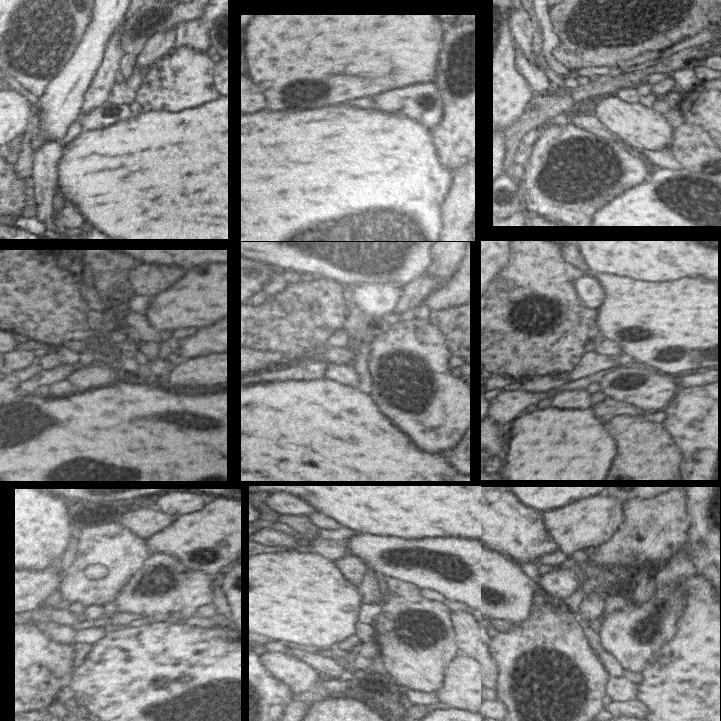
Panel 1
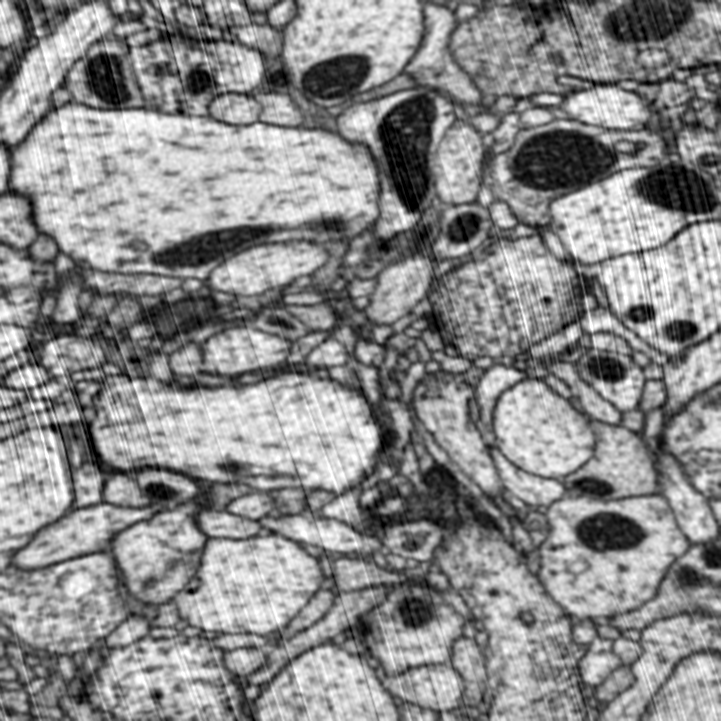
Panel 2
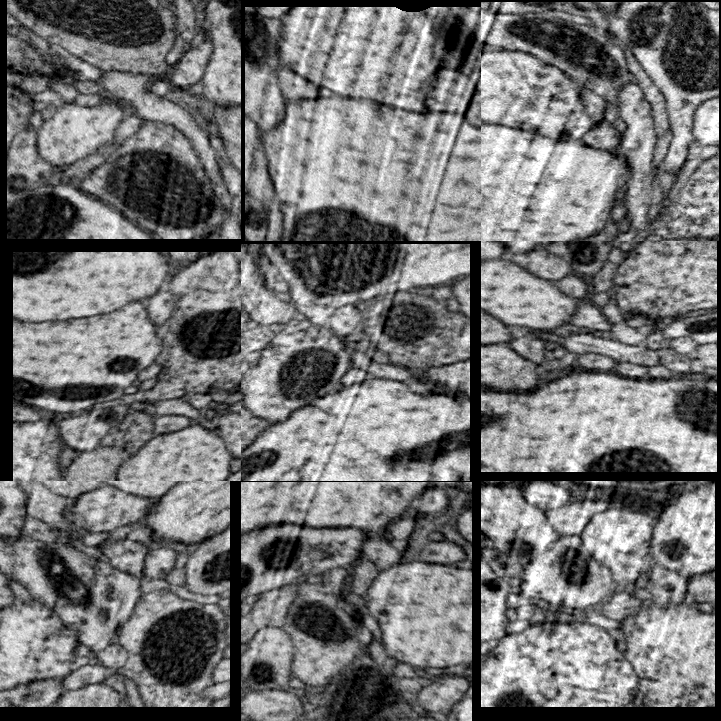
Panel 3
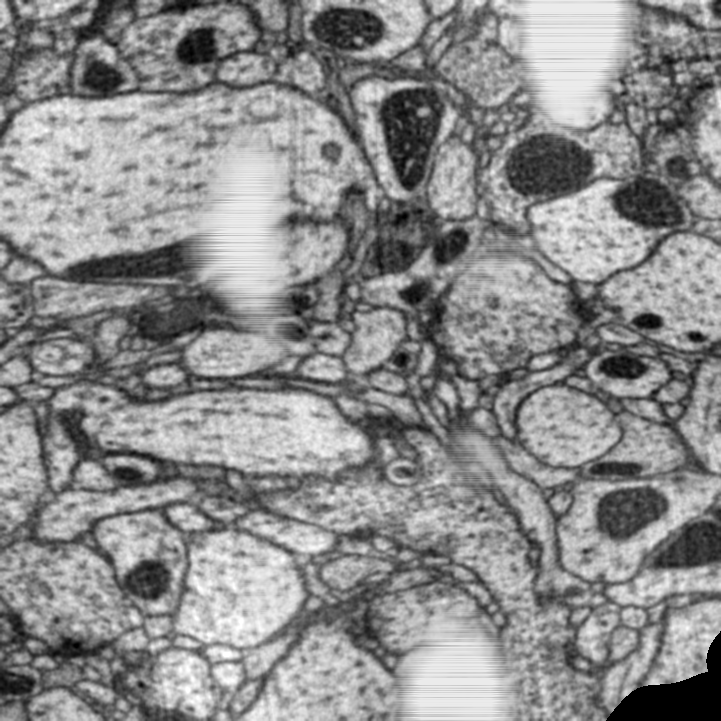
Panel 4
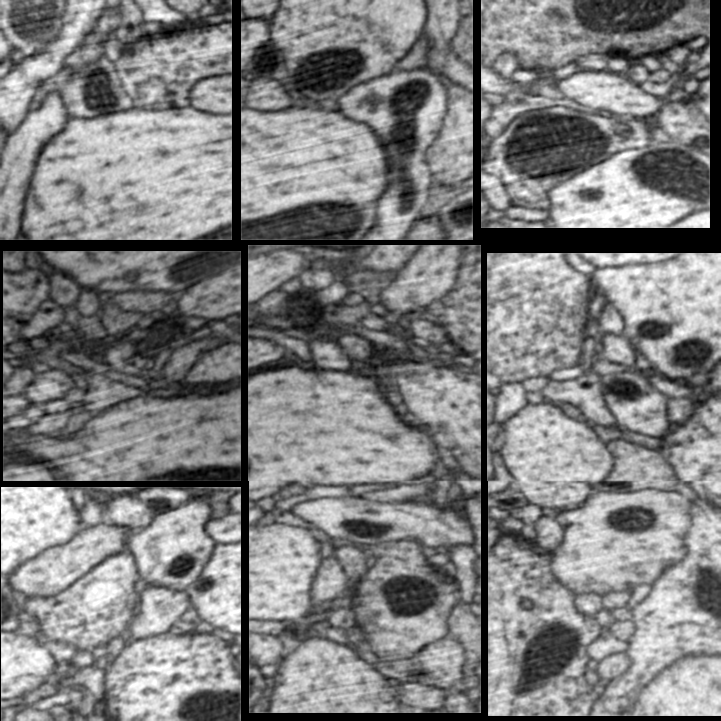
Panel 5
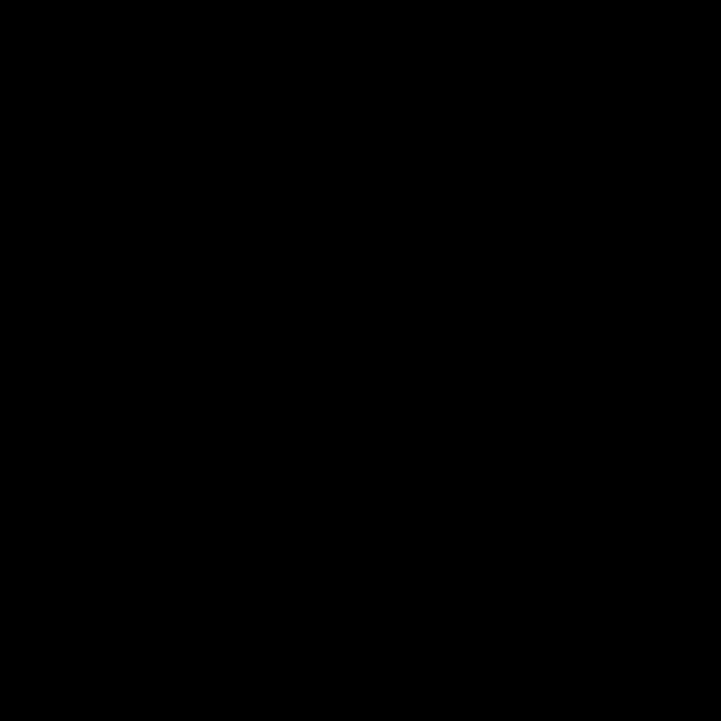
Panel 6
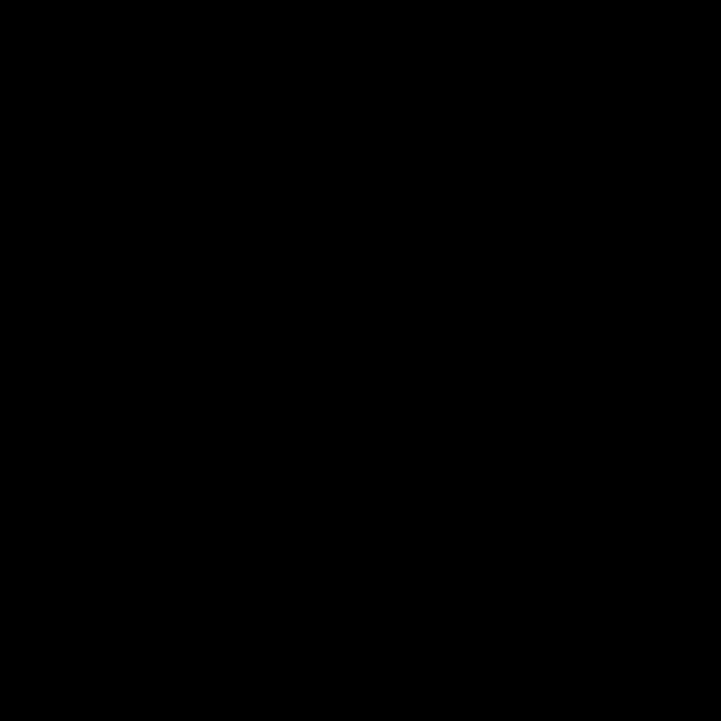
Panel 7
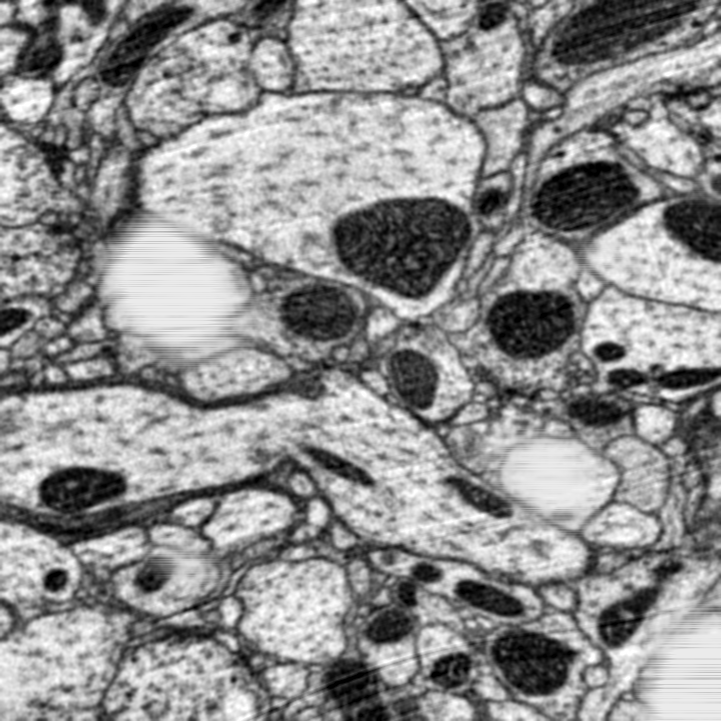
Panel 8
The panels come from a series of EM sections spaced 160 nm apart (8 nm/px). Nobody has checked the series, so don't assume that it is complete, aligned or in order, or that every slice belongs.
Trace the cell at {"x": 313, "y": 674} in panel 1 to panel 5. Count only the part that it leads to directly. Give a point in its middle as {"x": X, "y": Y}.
{"x": 262, "y": 649}

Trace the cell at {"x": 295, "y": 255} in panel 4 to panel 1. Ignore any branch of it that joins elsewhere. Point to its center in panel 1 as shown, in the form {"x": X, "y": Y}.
{"x": 206, "y": 294}

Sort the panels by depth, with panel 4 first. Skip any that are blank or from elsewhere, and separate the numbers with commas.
4, 2, 5, 1, 3, 8

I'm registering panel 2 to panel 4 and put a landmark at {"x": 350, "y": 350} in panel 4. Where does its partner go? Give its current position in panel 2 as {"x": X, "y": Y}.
{"x": 346, "y": 336}

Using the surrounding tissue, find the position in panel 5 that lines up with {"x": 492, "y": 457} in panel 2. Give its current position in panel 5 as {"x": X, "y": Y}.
{"x": 504, "y": 474}

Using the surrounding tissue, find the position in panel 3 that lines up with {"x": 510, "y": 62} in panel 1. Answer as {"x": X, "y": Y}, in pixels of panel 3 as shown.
{"x": 224, "y": 63}

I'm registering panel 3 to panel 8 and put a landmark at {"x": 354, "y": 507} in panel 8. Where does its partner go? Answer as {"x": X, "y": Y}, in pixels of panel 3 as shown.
{"x": 368, "y": 505}

